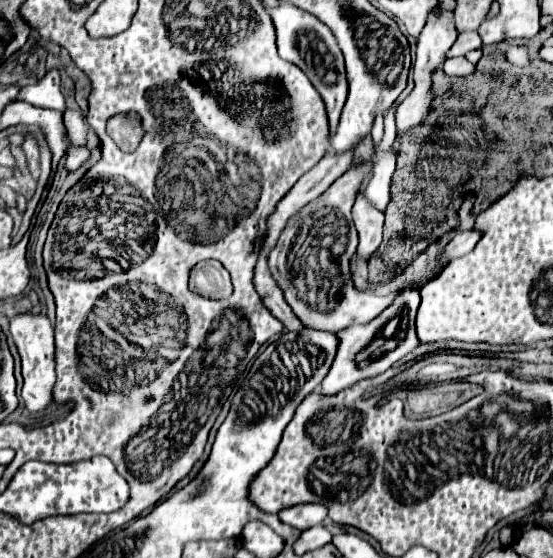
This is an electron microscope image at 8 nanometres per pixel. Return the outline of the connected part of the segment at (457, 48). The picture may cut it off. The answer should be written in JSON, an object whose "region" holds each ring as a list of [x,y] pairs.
{"region":[[[477,30],[463,32],[463,34],[459,34],[457,42],[451,46],[447,56],[449,58],[453,58],[453,56],[465,56],[469,50],[475,50],[475,48],[481,48],[481,38],[479,38]]]}

